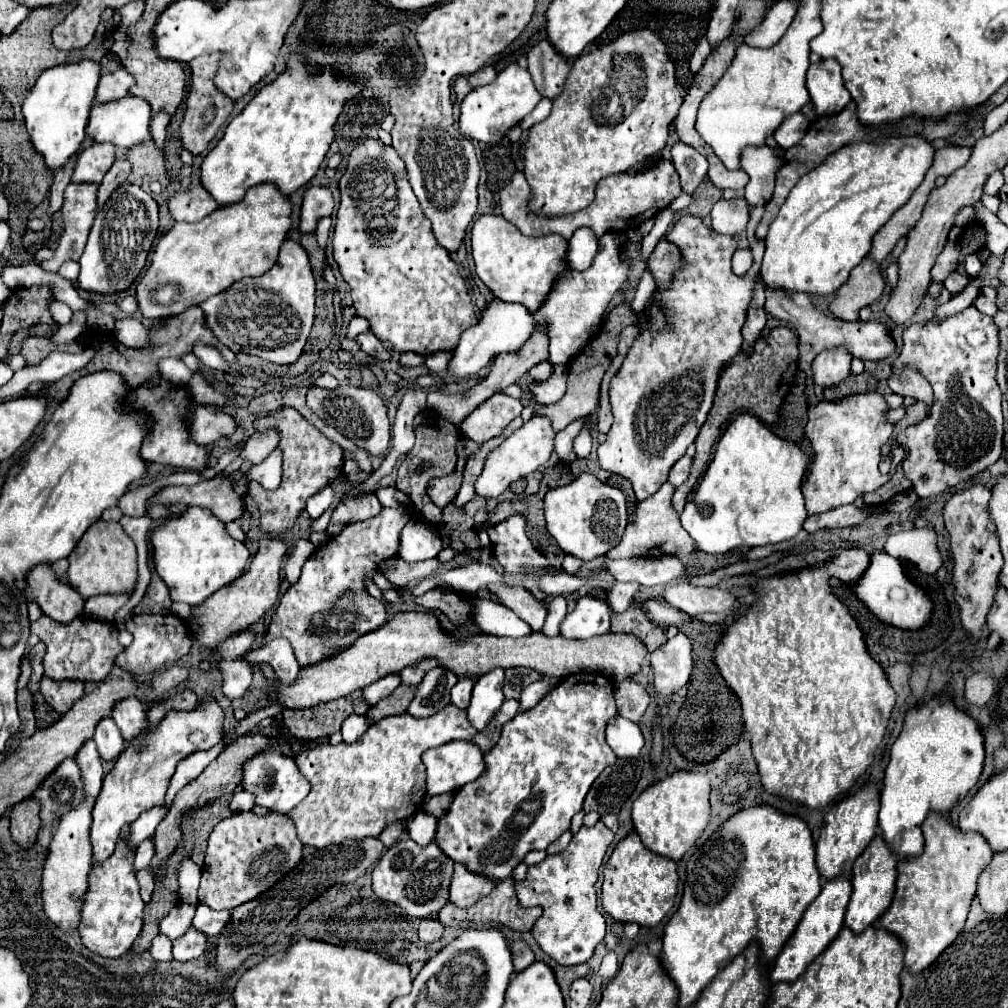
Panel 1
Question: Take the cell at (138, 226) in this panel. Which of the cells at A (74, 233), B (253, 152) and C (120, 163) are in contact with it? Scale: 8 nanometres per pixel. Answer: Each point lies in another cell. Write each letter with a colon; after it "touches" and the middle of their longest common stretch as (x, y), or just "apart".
A: touches (88, 234)
B: apart
C: touches (110, 195)

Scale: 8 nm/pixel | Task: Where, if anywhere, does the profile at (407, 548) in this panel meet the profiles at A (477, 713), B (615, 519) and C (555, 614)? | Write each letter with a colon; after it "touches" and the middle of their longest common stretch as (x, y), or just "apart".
A: apart
B: apart
C: apart

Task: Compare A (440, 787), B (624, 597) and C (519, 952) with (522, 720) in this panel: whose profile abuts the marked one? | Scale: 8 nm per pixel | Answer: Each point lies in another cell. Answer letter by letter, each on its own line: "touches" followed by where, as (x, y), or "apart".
A: touches (478, 777)
B: apart
C: apart

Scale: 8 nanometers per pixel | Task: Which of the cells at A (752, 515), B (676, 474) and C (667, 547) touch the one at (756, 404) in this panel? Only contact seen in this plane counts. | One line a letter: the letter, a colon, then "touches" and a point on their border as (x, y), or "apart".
A: touches (715, 445)
B: touches (687, 474)
C: touches (672, 505)

